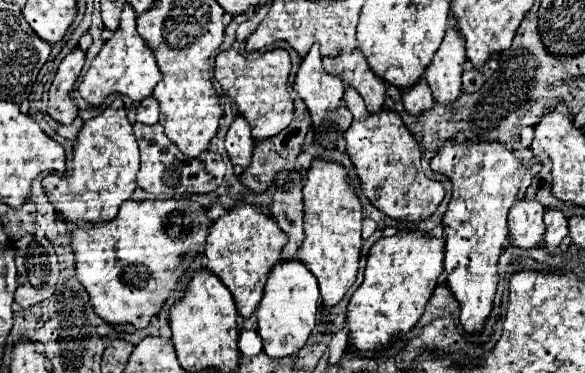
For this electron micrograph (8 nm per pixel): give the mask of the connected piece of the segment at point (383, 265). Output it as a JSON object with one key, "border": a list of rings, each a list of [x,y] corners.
{"border":[[[399,230],[395,236],[377,240],[367,256],[365,280],[349,302],[349,342],[365,356],[385,348],[393,338],[407,334],[423,314],[437,278],[443,272],[445,240],[421,230]]]}

